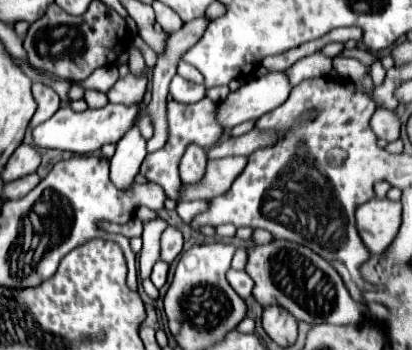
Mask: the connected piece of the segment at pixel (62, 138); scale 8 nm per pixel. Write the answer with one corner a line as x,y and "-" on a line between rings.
109,103
101,109
87,109
83,113
77,113
71,107
61,107
51,119
47,119
45,123
33,129
33,139
37,147
61,149
61,151
85,155
85,153
99,151
107,143
117,143
137,123
139,113
141,113
141,103
135,105

